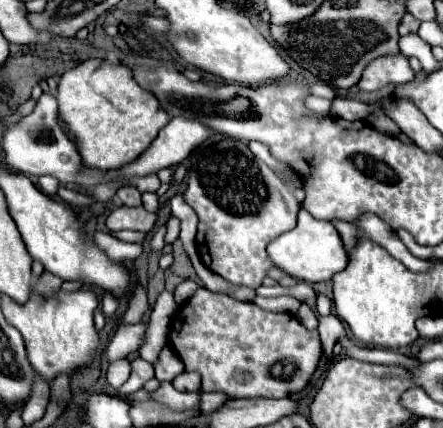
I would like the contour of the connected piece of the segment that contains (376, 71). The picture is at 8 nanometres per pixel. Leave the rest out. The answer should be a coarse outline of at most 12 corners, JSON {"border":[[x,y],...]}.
{"border":[[403,53],[373,59],[357,87],[377,91],[409,83],[415,73]]}

